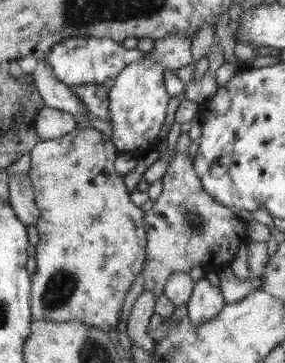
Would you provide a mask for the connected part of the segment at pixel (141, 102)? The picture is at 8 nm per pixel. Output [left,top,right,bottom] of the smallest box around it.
[109,33,195,160]

